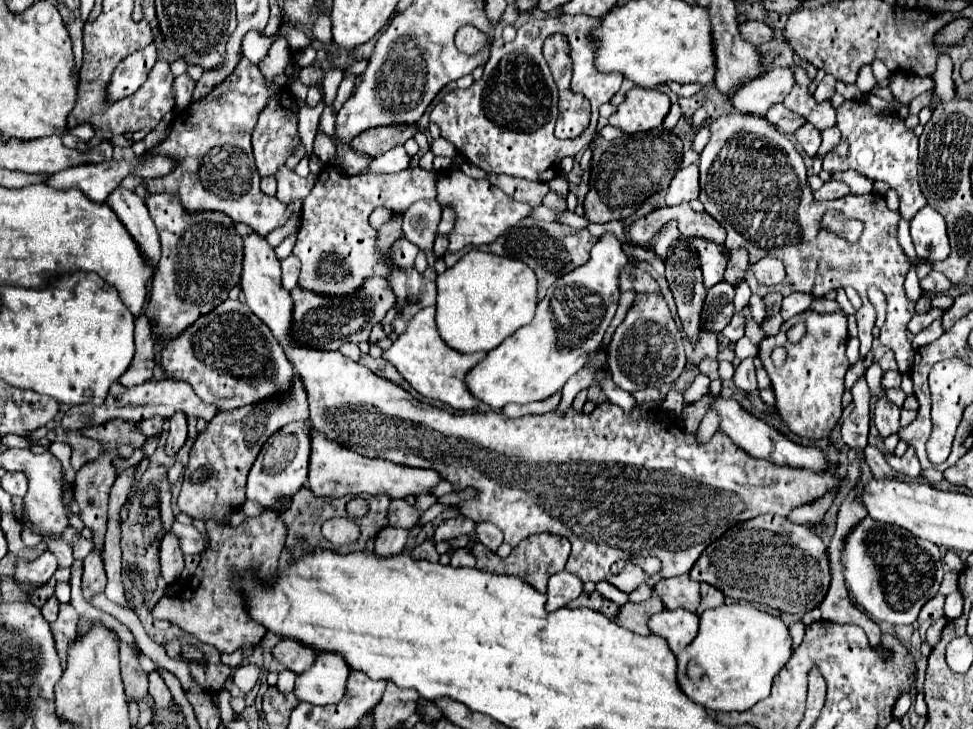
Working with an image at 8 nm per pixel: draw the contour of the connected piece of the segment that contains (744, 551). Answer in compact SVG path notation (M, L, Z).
M768 513L728 529L700 555L690 577L714 585L730 599L760 603L800 617L824 599L830 585L830 567L826 545L812 529Z

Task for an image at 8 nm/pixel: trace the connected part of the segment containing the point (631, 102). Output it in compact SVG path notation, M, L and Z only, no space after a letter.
M634 87L632 91L628 91L626 101L618 105L618 111L608 121L610 125L632 135L660 127L668 111L670 99L666 93L658 89Z

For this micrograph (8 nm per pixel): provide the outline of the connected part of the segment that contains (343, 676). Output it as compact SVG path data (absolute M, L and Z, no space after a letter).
M320 653L314 665L296 675L294 695L300 701L308 701L312 705L336 705L346 693L348 665L342 657L334 653Z

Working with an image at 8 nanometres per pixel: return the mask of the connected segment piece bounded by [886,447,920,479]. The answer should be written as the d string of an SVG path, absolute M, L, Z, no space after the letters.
M908 447L908 451L902 457L886 453L886 461L892 463L892 469L908 475L910 479L920 479L920 463L918 463L916 451L912 447Z

